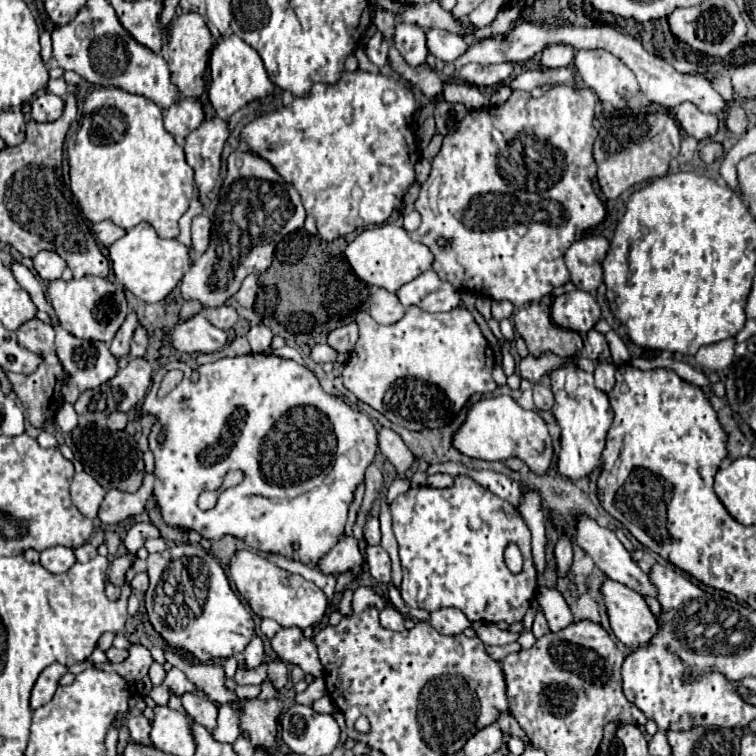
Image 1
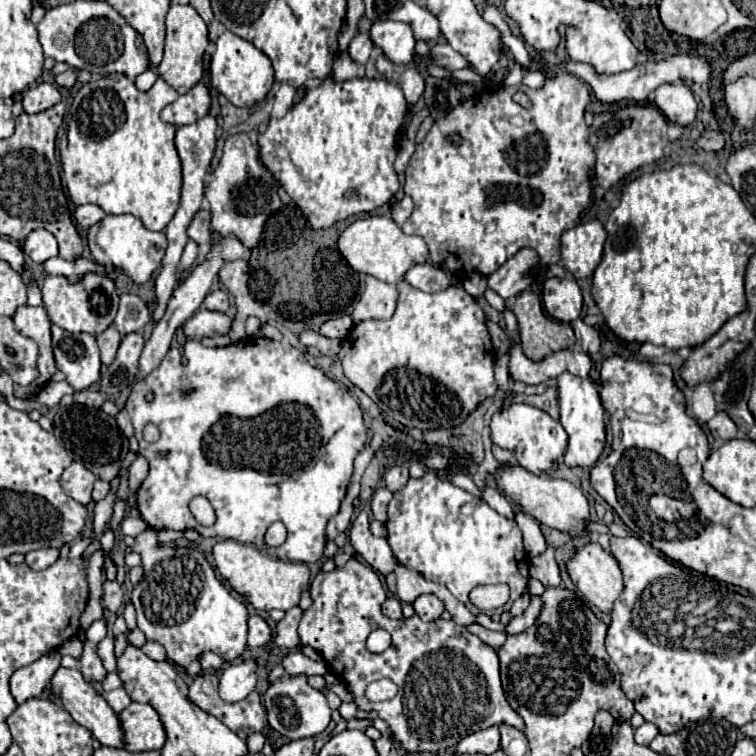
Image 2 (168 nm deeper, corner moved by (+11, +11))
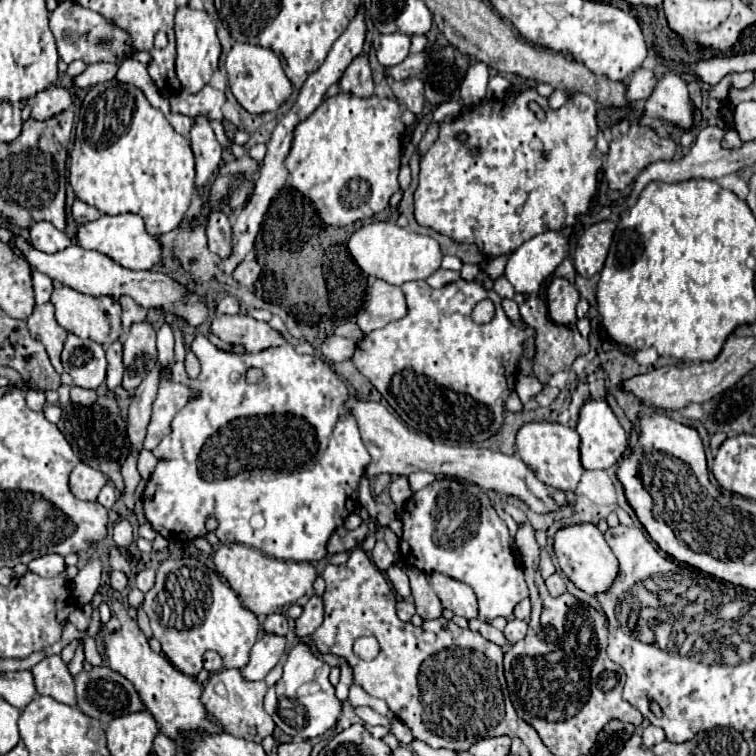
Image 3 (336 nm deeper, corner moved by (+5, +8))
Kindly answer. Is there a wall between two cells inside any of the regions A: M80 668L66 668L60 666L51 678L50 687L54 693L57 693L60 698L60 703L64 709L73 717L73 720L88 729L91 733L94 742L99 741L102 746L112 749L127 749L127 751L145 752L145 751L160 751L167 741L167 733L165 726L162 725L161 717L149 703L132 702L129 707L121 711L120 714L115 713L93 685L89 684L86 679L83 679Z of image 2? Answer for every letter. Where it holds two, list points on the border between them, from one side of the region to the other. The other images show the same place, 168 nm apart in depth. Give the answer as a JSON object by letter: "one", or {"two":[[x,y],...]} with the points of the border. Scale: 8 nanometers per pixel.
{"A":{"two":[[119,714],[120,726],[124,733],[124,747]]}}

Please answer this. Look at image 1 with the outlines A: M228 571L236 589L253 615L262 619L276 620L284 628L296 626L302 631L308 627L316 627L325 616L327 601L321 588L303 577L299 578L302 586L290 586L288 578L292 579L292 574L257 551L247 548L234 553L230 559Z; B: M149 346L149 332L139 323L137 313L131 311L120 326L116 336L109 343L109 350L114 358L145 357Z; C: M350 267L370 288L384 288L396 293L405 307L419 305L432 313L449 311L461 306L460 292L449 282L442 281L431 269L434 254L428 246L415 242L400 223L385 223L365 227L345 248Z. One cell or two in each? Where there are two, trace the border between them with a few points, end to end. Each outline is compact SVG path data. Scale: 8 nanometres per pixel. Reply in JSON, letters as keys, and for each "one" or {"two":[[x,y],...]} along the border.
{"A":"one","B":{"two":[[139,323],[131,336],[129,356]]},"C":{"two":[[431,269],[423,271],[404,283],[395,292]]}}

